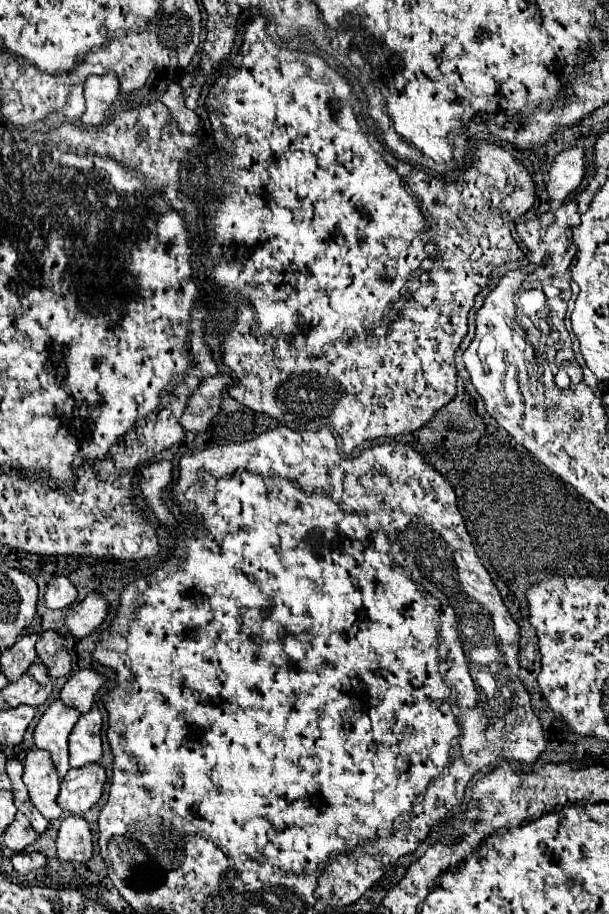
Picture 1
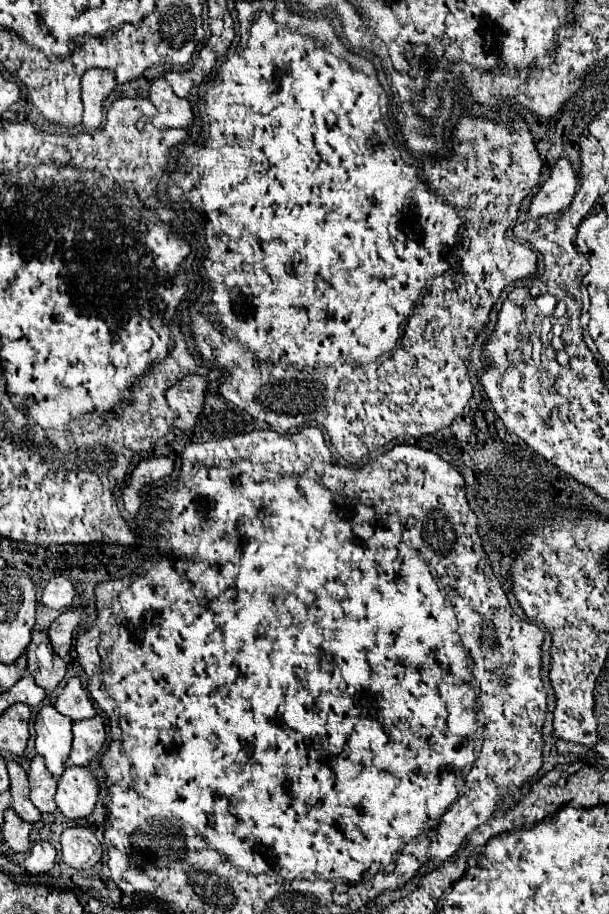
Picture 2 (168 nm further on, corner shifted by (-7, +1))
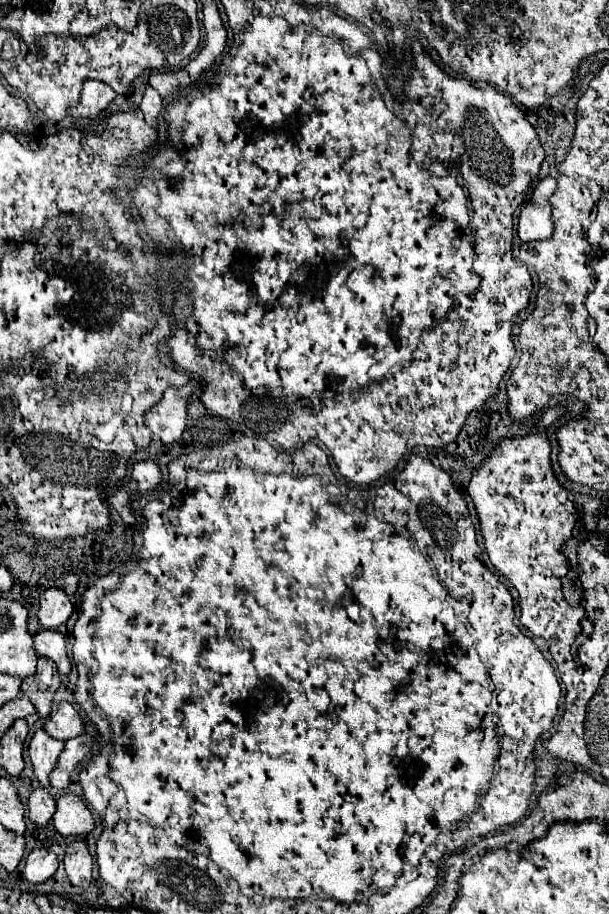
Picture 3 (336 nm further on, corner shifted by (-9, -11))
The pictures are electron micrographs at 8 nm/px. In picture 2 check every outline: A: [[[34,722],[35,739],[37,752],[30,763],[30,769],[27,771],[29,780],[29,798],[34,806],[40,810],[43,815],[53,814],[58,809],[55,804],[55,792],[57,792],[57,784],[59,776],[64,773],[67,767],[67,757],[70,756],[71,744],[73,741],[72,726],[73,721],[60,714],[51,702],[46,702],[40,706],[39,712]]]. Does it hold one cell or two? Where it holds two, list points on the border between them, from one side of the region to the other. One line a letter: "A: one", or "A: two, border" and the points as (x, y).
A: two, border (36, 753), (44, 760), (46, 769), (58, 779)

